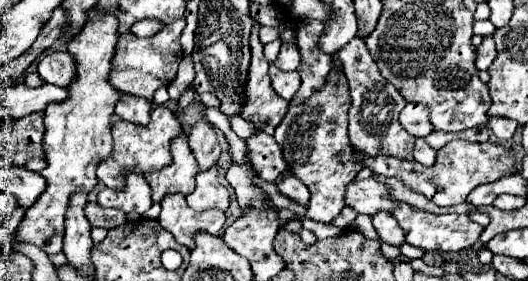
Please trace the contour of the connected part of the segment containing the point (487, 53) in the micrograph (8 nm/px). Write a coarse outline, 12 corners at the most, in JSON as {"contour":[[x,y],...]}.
{"contour":[[492,36],[476,48],[476,68],[488,70],[496,56]]}

